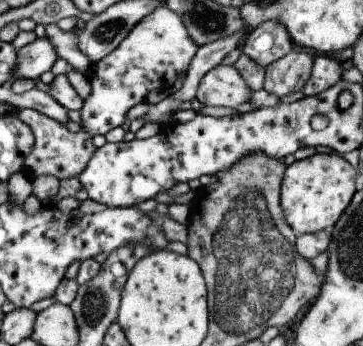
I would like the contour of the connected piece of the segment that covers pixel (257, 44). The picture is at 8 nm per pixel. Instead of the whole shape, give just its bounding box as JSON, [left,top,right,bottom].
[239,21,292,69]

